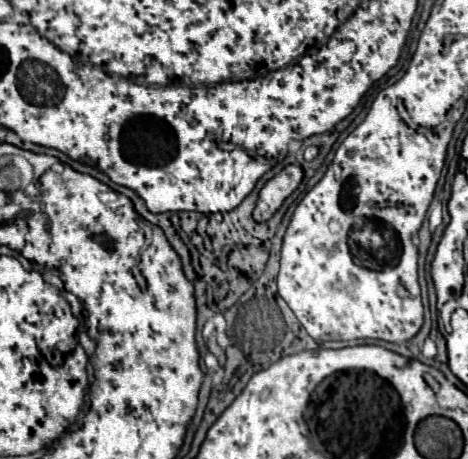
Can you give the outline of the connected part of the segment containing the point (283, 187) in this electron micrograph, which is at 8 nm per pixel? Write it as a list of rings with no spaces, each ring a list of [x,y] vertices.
[[[288,164],[280,174],[270,178],[260,190],[258,204],[254,208],[254,220],[256,222],[270,220],[270,216],[282,206],[282,202],[296,190],[302,178],[304,178],[304,170],[298,164]]]

